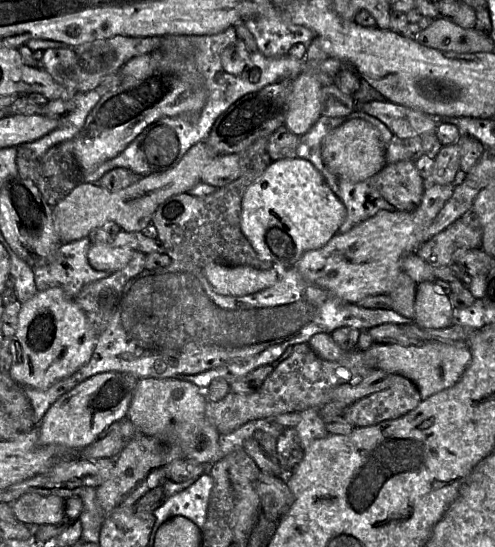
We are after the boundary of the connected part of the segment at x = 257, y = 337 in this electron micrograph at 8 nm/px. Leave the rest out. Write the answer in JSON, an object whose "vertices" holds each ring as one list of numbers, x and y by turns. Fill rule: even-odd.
{"vertices":[[172,261,166,267,144,269,125,286,117,309,107,327,98,337,96,348,89,362,71,376,59,380,45,390,22,386,34,409,36,426,49,408,64,394,90,377,110,371,126,372,138,379,180,378,208,388,217,378,234,382,258,367,279,359,289,347,309,343,317,333,329,333,340,327,369,330,383,324,412,322,391,308,368,309,344,302,328,291,308,282,296,267,282,270,278,281,265,290,243,296,221,295,214,291,202,268,190,262]]}

